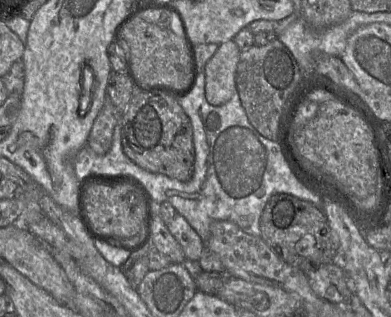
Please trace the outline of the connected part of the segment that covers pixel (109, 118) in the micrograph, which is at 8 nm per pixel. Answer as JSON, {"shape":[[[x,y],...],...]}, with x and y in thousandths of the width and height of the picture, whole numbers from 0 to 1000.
{"shape":[[[276,300],[266,331],[246,369],[223,457],[248,486],[271,486],[286,457],[289,416],[294,397],[307,385],[312,353],[304,353]]]}

